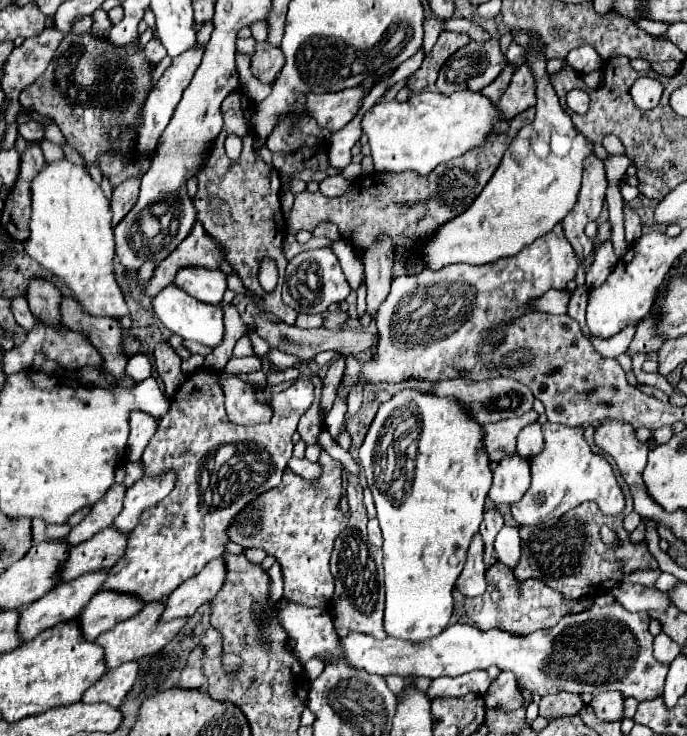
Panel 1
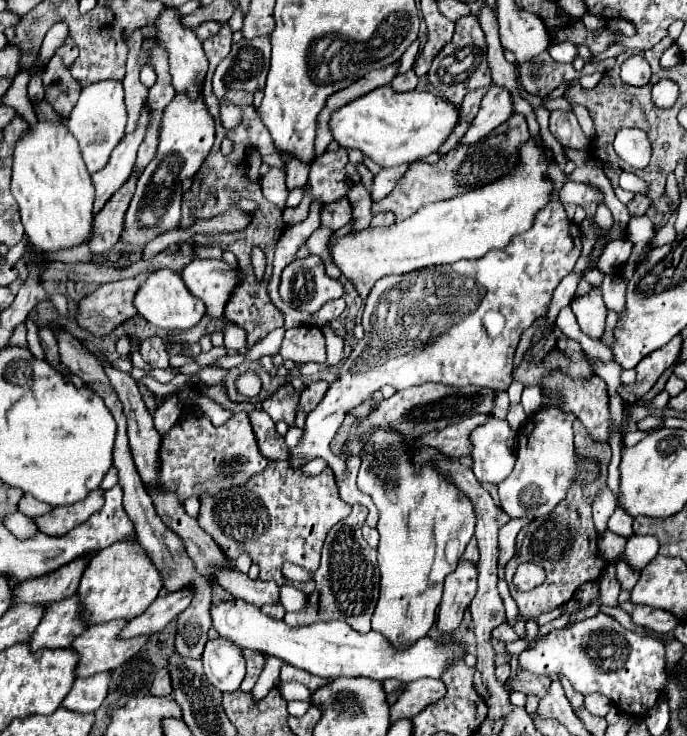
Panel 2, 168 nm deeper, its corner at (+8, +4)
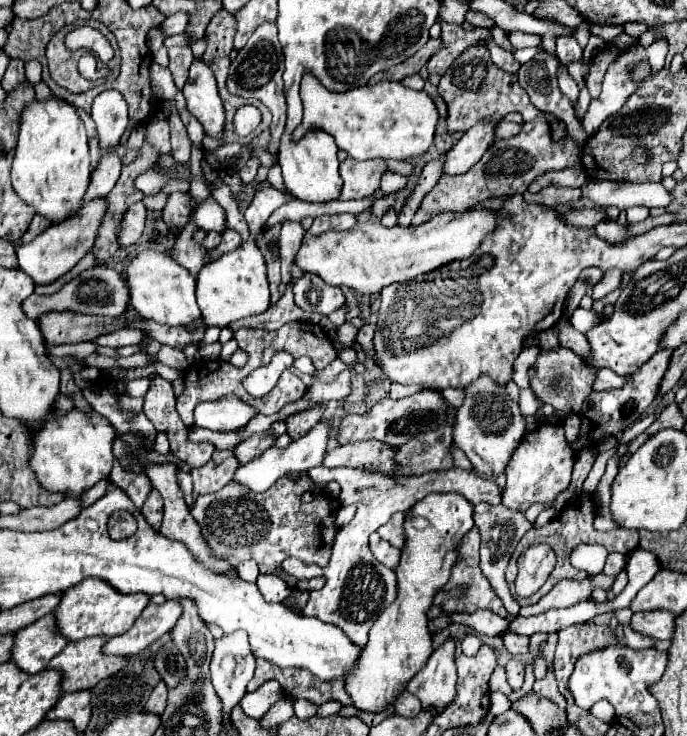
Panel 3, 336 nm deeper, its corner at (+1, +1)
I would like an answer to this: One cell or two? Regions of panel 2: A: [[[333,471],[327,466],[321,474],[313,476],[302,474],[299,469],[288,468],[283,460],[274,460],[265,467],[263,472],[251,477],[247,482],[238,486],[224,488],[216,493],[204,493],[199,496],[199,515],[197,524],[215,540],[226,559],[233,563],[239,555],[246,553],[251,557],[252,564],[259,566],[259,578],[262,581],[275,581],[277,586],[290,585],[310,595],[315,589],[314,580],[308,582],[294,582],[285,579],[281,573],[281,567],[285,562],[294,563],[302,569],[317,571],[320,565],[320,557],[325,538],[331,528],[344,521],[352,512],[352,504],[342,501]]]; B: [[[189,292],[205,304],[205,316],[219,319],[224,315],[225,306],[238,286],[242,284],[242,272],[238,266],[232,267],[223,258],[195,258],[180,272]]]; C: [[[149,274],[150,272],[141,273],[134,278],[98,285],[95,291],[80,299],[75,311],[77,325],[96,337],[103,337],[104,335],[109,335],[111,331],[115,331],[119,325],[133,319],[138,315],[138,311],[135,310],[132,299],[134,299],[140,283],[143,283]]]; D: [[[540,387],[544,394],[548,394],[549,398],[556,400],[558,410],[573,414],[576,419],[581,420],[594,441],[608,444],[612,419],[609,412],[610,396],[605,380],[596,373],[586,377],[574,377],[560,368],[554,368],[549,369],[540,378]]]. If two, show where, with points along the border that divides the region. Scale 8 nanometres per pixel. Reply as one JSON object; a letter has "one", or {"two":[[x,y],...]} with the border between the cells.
{"A":"one","B":"one","C":"one","D":"one"}

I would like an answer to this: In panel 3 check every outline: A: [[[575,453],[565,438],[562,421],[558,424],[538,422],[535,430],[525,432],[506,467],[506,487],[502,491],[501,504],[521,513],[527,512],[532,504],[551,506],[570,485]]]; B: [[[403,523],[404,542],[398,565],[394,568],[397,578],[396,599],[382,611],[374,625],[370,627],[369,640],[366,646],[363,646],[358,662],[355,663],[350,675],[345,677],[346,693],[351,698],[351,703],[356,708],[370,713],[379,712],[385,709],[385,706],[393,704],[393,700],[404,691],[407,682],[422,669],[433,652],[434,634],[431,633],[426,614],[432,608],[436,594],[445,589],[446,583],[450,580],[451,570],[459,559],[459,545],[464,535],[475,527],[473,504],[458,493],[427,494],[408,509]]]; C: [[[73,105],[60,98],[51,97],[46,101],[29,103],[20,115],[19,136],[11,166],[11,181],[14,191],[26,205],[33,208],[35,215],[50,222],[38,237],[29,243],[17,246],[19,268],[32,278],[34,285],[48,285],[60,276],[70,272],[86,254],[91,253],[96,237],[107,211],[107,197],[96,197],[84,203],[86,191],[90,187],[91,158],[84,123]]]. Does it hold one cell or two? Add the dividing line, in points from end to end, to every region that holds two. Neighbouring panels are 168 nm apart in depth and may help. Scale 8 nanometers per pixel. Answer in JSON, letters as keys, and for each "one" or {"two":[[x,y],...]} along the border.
{"A":"one","B":"one","C":{"two":[[84,203],[76,217],[51,225]]}}

